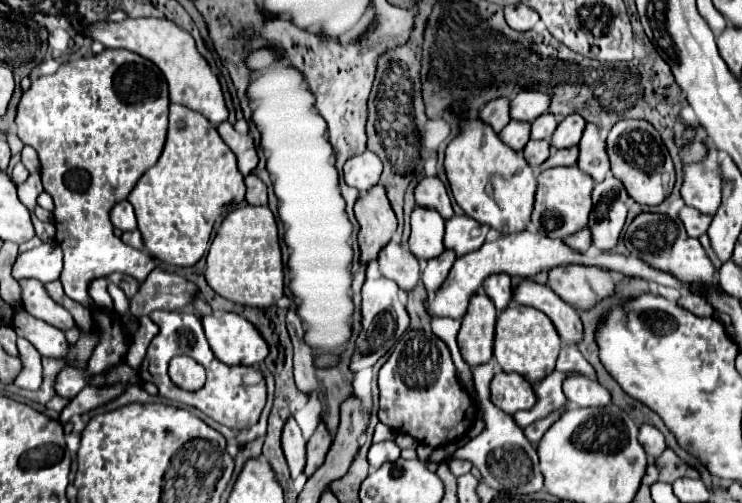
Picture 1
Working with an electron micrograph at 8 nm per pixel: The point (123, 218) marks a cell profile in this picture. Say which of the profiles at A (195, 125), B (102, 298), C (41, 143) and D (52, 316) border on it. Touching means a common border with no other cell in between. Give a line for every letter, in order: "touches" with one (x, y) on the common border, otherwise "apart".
A: touches (134, 212)
B: apart
C: touches (111, 209)
D: apart

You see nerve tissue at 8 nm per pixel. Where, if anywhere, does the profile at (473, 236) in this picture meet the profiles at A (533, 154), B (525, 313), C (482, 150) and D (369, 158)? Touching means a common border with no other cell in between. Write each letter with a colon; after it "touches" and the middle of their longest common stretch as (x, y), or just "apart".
A: apart
B: apart
C: touches (477, 221)
D: apart

